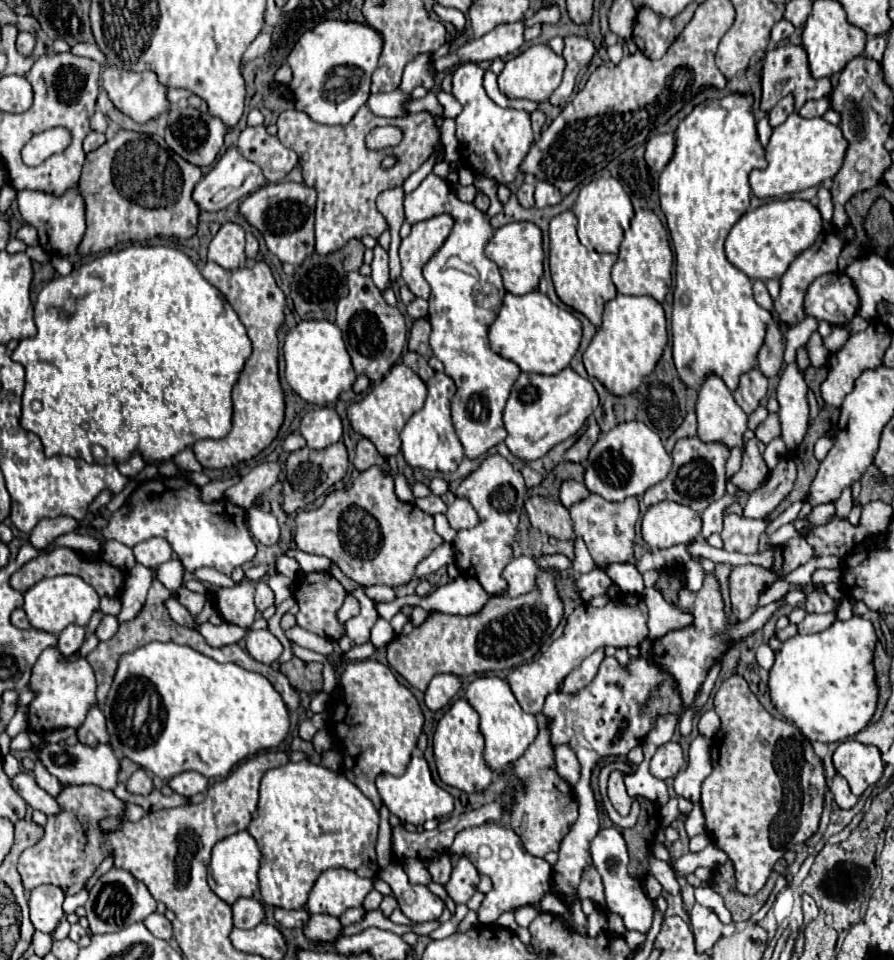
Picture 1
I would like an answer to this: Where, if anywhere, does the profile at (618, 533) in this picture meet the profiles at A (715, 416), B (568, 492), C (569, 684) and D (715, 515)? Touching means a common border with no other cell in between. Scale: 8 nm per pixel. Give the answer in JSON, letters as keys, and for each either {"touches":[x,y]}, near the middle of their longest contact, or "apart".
{"A":"apart","B":{"touches":[579,501]},"C":"apart","D":"apart"}

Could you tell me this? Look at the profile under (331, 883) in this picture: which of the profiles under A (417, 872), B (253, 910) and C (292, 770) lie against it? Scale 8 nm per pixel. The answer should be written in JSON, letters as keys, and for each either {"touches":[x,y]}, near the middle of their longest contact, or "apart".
{"A":"apart","B":"apart","C":{"touches":[336,868]}}

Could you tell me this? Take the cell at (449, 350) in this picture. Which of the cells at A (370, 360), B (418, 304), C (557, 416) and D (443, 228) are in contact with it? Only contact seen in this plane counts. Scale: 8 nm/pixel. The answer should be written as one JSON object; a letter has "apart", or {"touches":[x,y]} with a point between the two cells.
{"A":"apart","B":{"touches":[427,308]},"C":{"touches":[505,405]},"D":{"touches":[438,248]}}

